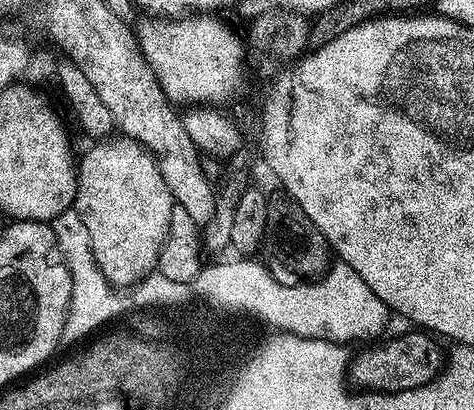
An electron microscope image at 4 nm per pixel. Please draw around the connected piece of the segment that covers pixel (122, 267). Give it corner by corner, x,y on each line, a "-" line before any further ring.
101,140
78,161
75,212
90,231
92,254
113,287
143,282
157,268
174,204
152,154
136,141

